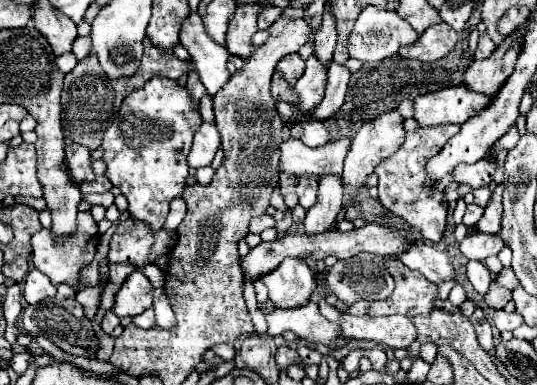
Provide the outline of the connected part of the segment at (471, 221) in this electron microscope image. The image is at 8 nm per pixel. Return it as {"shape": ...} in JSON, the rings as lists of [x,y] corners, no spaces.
{"shape":[[[476,203],[468,205],[468,207],[466,207],[466,215],[464,215],[464,223],[466,223],[466,225],[476,225],[476,223],[480,221],[482,213],[484,213],[484,209],[478,207]]]}

